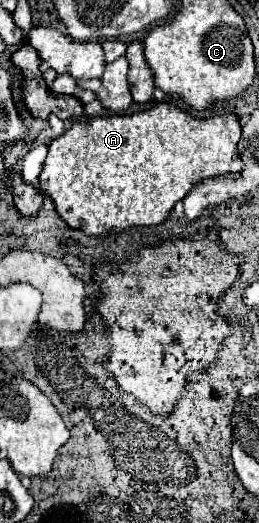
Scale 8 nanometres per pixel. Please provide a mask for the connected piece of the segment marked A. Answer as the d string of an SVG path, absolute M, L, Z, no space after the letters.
M158 103L134 115L110 115L74 121L70 129L48 147L44 169L38 177L40 193L56 205L58 215L72 227L86 235L102 237L106 233L120 233L128 227L160 225L168 219L172 207L190 193L190 189L208 177L236 173L242 169L242 159L236 149L240 141L240 125L236 115L224 113L210 119L194 119L176 105Z

